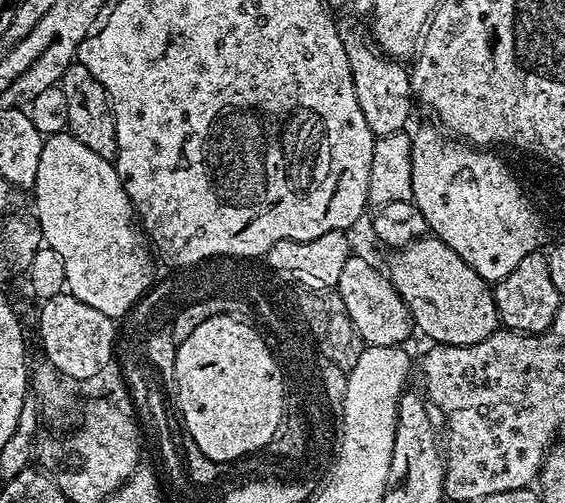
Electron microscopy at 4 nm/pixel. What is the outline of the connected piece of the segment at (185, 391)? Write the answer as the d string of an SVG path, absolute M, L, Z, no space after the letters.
M217 315L213 319L205 319L205 323L201 323L201 327L197 327L197 331L193 331L193 335L189 335L189 339L185 339L180 349L176 353L176 377L175 377L175 396L178 398L177 411L183 416L183 425L185 433L193 437L194 442L201 451L209 457L210 460L231 463L238 457L243 457L246 453L255 453L258 449L266 450L270 441L273 439L273 431L278 429L280 421L283 420L284 395L282 393L283 378L279 372L279 362L276 354L269 346L263 342L263 337L254 329L253 326L241 317L230 317L229 315Z

